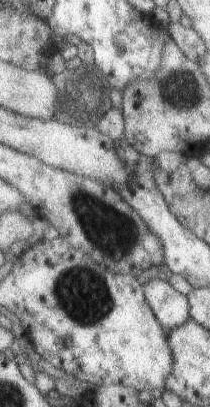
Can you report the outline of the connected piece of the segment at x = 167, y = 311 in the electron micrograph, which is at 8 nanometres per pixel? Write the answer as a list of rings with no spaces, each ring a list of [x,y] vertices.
[[[166,273],[145,284],[145,292],[166,329],[173,330],[189,322],[192,317],[192,301],[170,283]]]

